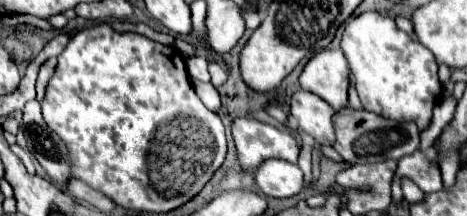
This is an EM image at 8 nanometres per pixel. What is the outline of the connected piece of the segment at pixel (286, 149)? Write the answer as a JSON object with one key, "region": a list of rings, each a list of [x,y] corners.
{"region":[[[236,118],[232,124],[238,160],[244,170],[258,168],[266,158],[280,158],[296,164],[300,146],[288,134],[270,124],[254,122],[250,118]]]}

